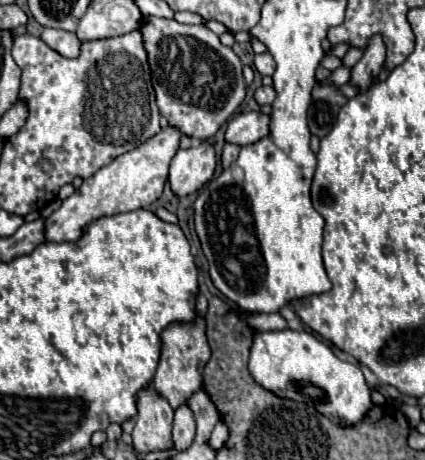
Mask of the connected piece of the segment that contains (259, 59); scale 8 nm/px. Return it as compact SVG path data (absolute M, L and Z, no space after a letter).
M268 52L256 54L254 66L256 66L256 70L258 70L262 76L272 76L274 70L276 70L276 62L274 62L274 58L272 58Z

